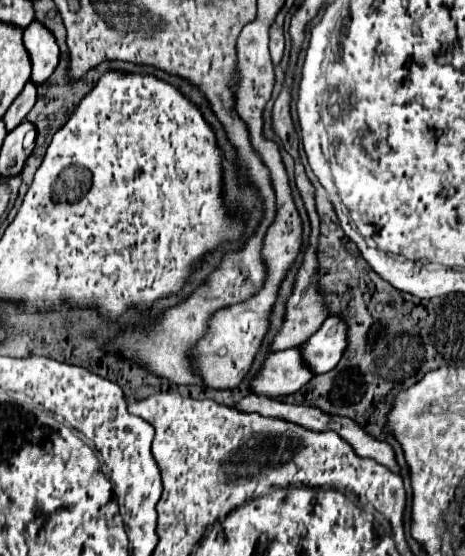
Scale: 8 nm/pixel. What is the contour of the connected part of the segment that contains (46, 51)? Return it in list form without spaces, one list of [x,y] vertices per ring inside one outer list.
[[[33,21],[31,27],[23,31],[23,45],[31,59],[31,83],[45,83],[59,63],[59,47],[55,43],[55,37]]]

